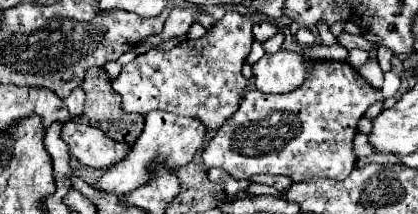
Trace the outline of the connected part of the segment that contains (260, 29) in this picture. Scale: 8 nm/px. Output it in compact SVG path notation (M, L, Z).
M267 21L257 23L257 25L253 27L253 35L255 35L255 39L261 41L261 43L267 41L267 39L271 39L275 33L277 33L277 27L271 25L271 23L267 23Z

